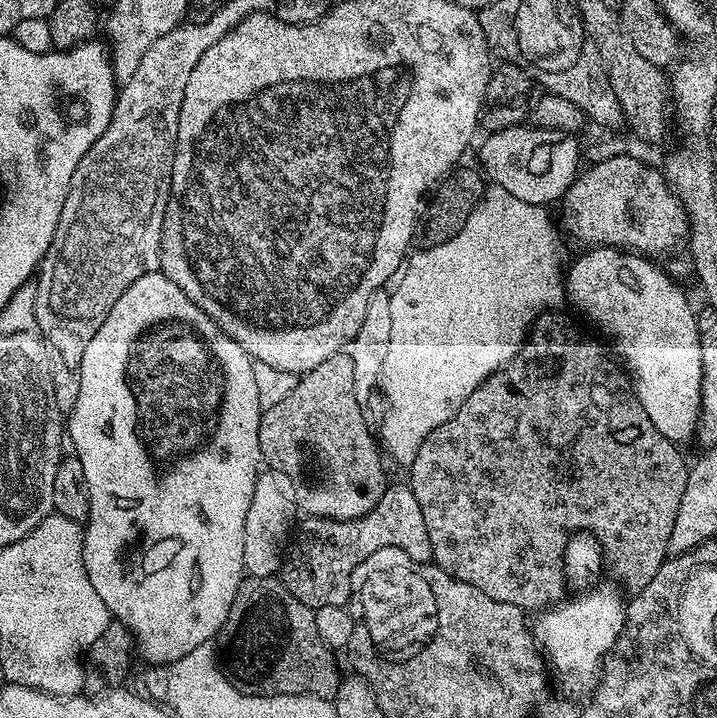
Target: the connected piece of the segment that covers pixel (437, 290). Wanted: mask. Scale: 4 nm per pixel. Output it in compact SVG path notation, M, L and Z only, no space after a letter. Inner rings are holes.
M488 186L483 189L480 199L473 204L472 213L468 215L466 222L458 231L441 239L440 243L435 244L433 248L420 248L407 257L395 281L396 289L391 289L390 292L390 350L386 352L386 362L382 366L382 392L388 395L389 408L380 432L378 428L378 436L386 445L387 455L389 452L398 463L411 466L418 454L418 446L422 446L426 437L438 426L442 426L442 422L454 418L462 402L466 402L466 398L470 398L470 394L478 390L478 386L486 377L507 368L509 362L519 354L521 344L525 343L532 325L536 323L536 317L555 309L552 307L560 299L562 301L565 299L566 276L562 268L560 272L560 236L556 233L551 218L548 217L548 211L547 207L522 202L522 198L514 198L514 194L506 190Z

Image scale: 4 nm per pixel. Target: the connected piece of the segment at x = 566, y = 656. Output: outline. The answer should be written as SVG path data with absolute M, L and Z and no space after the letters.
M592 588L589 592L584 592L581 596L565 599L547 610L541 611L540 616L534 620L534 635L543 655L547 661L556 666L557 670L578 683L584 684L595 681L602 667L602 659L611 651L615 640L620 636L621 629L624 628L624 613L626 611L625 601L619 600L608 588Z

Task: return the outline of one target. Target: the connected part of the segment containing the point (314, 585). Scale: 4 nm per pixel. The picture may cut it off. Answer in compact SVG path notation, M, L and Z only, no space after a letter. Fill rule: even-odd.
M407 485L390 486L375 504L374 510L356 520L329 521L309 516L304 520L295 531L278 576L298 602L313 610L322 606L347 605L352 598L354 570L366 562L374 550L397 548L419 564L432 560L430 534L427 533L418 500Z

